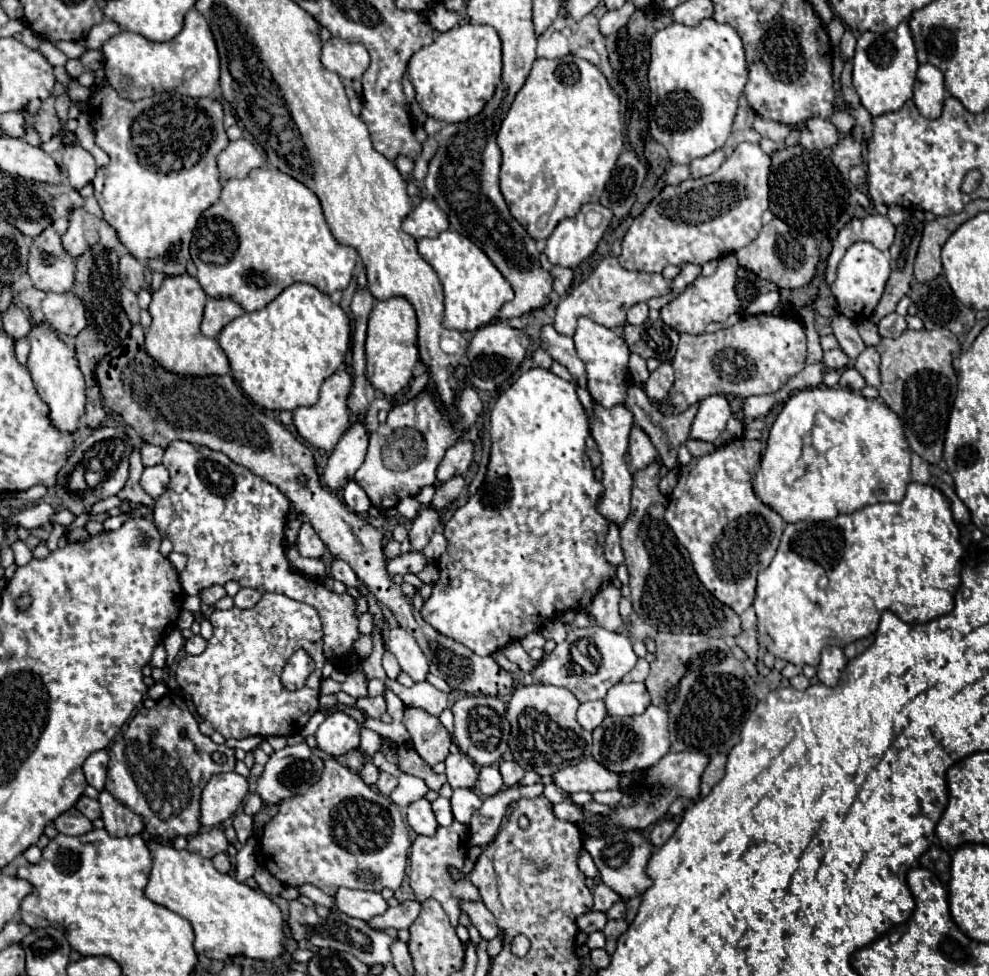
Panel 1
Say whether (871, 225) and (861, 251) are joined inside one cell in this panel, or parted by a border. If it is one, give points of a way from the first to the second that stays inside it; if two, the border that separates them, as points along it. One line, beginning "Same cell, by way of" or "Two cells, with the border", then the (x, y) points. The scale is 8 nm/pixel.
Two cells, with the border (828, 288), (837, 280), (837, 269), (847, 249), (857, 241), (868, 241), (875, 245), (879, 251), (889, 254)

